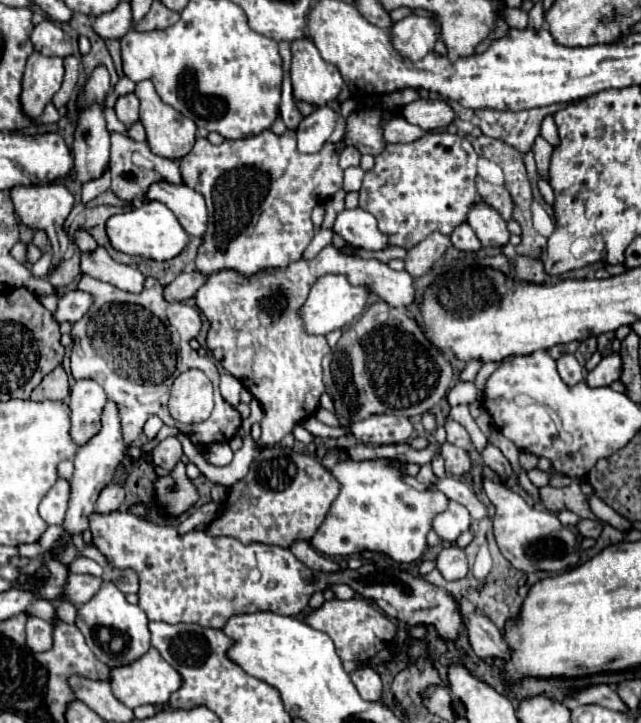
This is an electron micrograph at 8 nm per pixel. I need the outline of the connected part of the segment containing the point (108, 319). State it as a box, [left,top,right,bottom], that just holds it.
[72,274,242,450]

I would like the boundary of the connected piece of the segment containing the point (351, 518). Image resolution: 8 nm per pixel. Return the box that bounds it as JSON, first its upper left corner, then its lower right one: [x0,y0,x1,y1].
[310,448,448,562]

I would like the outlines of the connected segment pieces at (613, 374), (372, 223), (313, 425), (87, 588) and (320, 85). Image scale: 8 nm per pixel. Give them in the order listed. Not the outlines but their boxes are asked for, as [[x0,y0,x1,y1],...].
[[584,354,622,388],[332,208,386,250],[302,416,350,438],[62,572,102,606],[292,38,344,106]]

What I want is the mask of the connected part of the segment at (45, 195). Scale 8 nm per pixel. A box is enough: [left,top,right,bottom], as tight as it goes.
[12,182,74,254]

